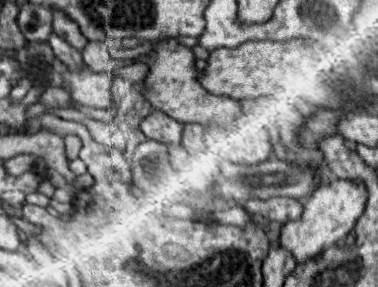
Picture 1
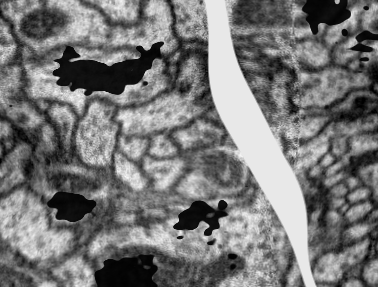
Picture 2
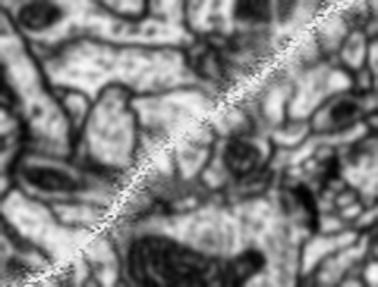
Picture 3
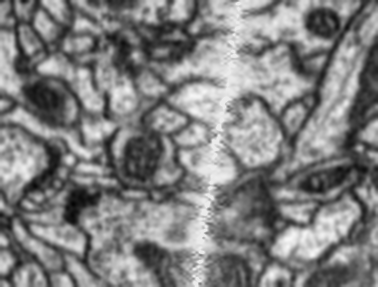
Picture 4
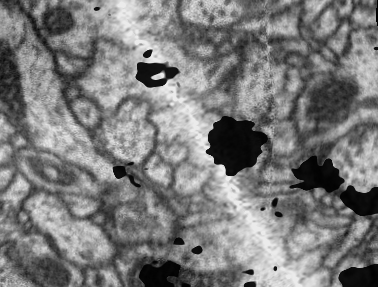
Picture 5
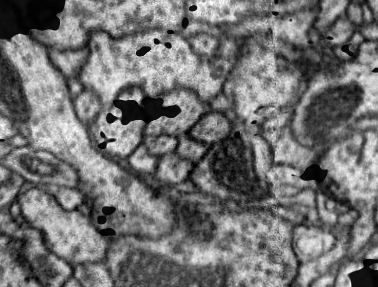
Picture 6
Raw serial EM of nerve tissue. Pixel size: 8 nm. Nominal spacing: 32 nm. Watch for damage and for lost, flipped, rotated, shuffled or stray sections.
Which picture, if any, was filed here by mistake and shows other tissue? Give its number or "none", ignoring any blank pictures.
none

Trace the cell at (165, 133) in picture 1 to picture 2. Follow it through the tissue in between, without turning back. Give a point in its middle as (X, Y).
(203, 132)

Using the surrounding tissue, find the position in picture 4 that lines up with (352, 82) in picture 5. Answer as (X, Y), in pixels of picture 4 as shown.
(24, 83)

